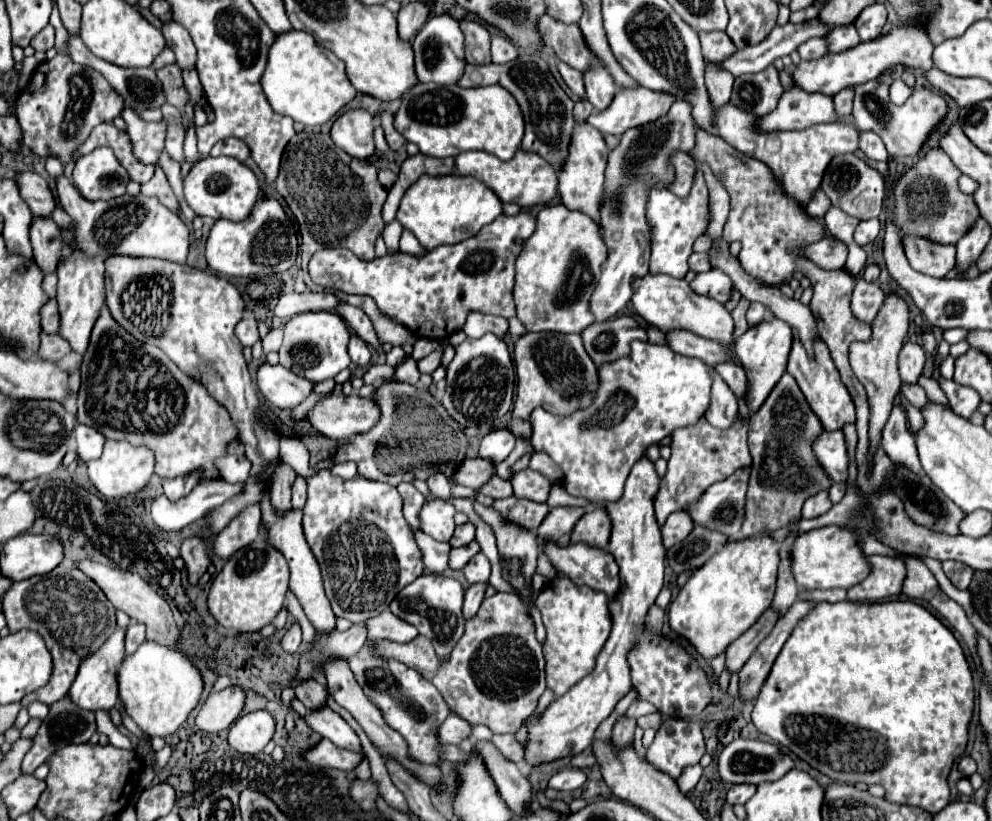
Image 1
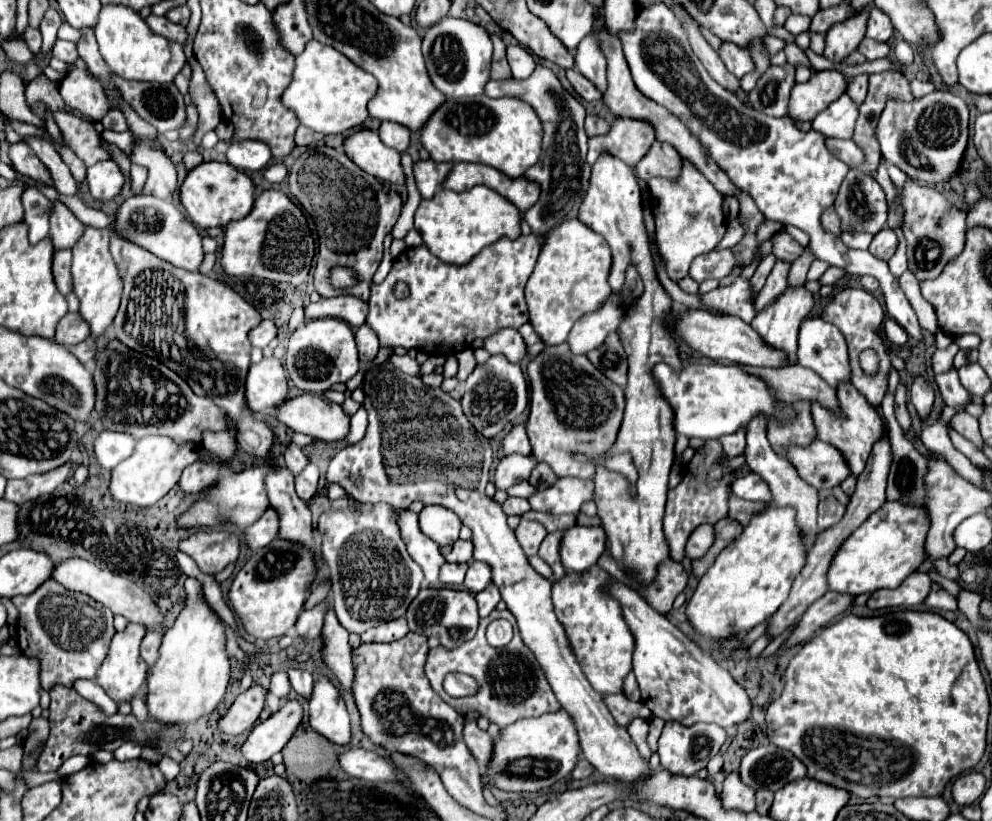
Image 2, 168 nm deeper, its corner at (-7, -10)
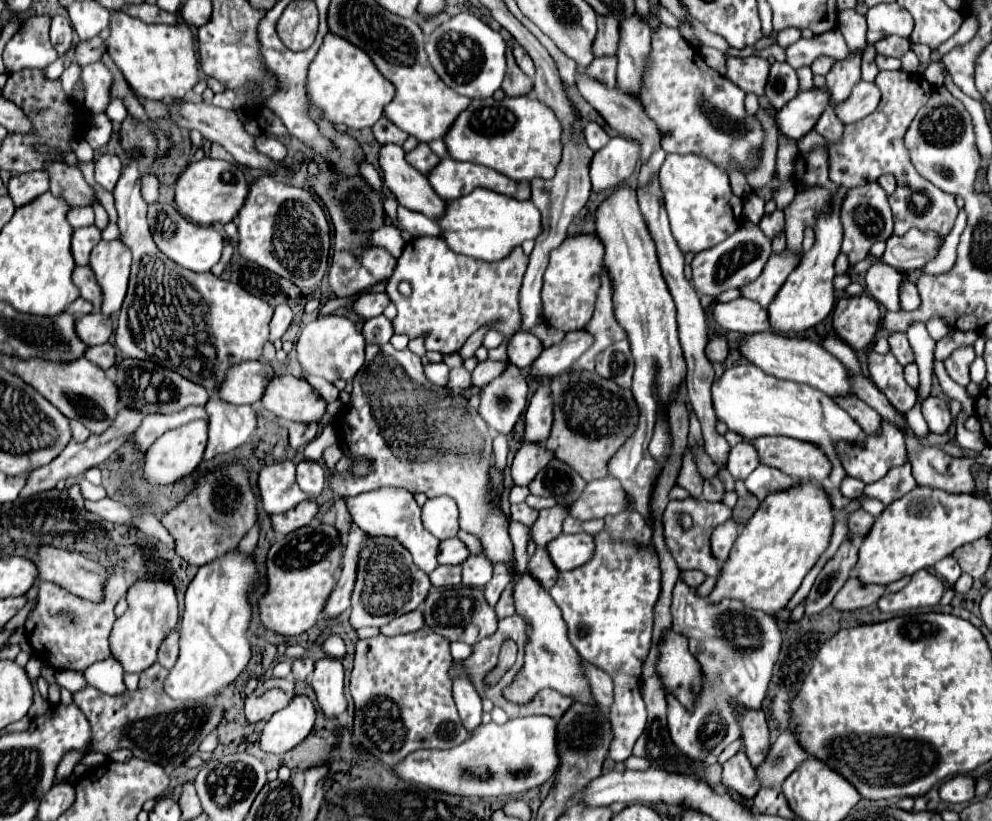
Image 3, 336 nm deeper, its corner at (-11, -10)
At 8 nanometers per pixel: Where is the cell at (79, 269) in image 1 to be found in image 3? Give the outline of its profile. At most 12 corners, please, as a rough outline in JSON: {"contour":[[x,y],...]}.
{"contour":[[101,240],[89,268],[103,292],[101,314],[119,312],[131,254],[119,240]]}

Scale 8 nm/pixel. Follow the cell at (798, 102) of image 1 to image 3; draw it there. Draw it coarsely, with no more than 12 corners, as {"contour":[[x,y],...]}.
{"contour":[[859,82],[851,96],[833,106],[847,126],[877,108],[875,84]]}

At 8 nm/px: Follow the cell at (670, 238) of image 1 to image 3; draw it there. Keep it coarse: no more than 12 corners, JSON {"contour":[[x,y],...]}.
{"contour":[[667,154],[659,184],[683,254],[741,226],[729,176],[697,154]]}

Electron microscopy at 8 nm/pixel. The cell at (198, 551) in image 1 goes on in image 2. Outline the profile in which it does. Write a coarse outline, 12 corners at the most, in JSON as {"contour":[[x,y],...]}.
{"contour":[[229,530],[195,532],[179,542],[201,572],[217,574],[239,556]]}

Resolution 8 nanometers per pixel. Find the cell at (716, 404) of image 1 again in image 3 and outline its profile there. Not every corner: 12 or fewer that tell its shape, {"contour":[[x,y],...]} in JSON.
{"contour":[[739,442],[731,448],[727,470],[747,478],[759,466],[753,444]]}

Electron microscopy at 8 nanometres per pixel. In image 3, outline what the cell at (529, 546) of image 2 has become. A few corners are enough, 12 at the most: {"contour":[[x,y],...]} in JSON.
{"contour":[[565,504],[539,512],[531,540],[541,548],[561,534]]}

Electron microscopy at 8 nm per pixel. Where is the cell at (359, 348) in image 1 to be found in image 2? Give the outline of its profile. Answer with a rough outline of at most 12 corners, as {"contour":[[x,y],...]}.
{"contour":[[361,326],[355,334],[361,362],[377,356],[379,338]]}

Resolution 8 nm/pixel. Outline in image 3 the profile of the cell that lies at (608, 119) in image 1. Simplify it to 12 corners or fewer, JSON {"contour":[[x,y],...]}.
{"contour":[[611,138],[595,152],[595,192],[627,180],[641,148],[627,138]]}

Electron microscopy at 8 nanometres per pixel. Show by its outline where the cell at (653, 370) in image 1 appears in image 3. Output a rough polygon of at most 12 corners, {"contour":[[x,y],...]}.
{"contour":[[745,362],[713,380],[717,420],[743,440],[865,440],[827,394]]}

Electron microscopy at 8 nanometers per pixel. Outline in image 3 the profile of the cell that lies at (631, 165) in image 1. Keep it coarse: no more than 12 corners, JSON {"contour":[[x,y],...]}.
{"contour":[[587,330],[565,338],[541,352],[533,376],[557,376],[571,368],[593,344]]}

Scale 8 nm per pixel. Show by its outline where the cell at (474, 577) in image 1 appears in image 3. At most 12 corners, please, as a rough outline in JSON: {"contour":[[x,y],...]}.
{"contour":[[471,554],[463,566],[463,584],[483,588],[493,564],[483,554]]}

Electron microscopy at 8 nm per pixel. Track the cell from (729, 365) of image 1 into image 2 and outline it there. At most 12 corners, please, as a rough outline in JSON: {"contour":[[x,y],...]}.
{"contour":[[763,418],[747,428],[745,460],[773,492],[777,506],[793,506],[811,548],[819,496],[791,462],[779,458]]}

